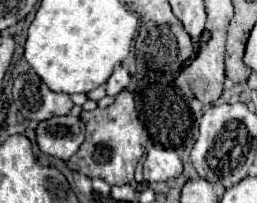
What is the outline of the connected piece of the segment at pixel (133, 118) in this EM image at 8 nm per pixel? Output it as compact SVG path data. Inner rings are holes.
M121 90L115 102L107 108L95 108L91 112L81 112L81 120L85 122L85 142L69 158L69 168L79 174L87 174L91 178L103 178L109 186L129 184L133 180L133 170L141 156L145 154L145 146L149 142L149 134L137 118L133 94L129 90Z

